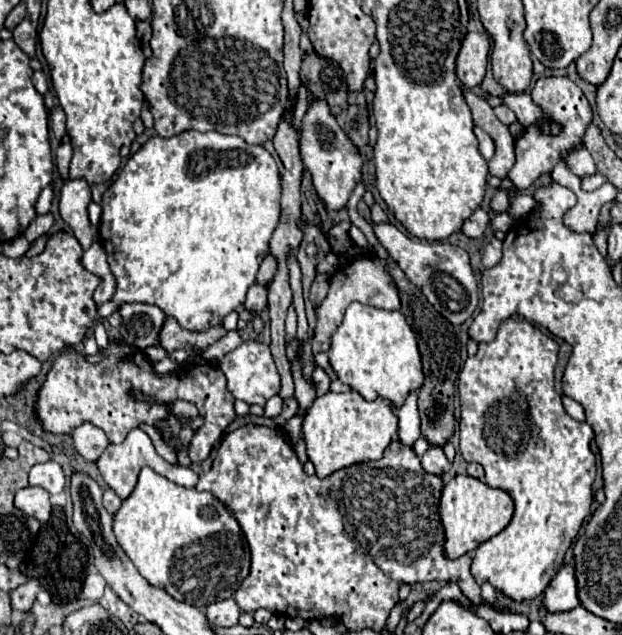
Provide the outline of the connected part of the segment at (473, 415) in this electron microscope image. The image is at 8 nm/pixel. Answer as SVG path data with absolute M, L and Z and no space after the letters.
M506 319L500 325L500 329L498 329L496 339L492 343L480 343L478 345L478 353L474 357L466 359L466 363L462 367L462 373L460 373L460 383L458 383L460 411L462 411L462 415L460 415L460 451L462 451L462 457L466 461L480 463L484 467L484 471L486 471L486 483L490 487L498 487L498 489L508 491L512 495L512 499L514 499L514 505L516 505L516 511L514 511L514 517L512 517L510 525L502 533L498 533L496 537L484 541L476 549L476 555L474 555L474 561L472 561L472 575L474 575L478 585L488 581L494 589L502 591L512 601L532 601L534 597L538 597L546 589L546 585L552 581L552 577L562 567L564 555L570 549L572 539L578 535L578 531L582 527L582 521L586 519L586 515L590 515L590 505L592 505L592 481L596 477L596 459L594 459L594 453L590 451L590 441L594 437L594 431L592 431L592 427L588 423L574 421L564 411L560 395L554 389L554 367L556 367L556 361L558 361L558 343L552 337L548 337L546 333L542 333L538 327L530 325L528 321Z

